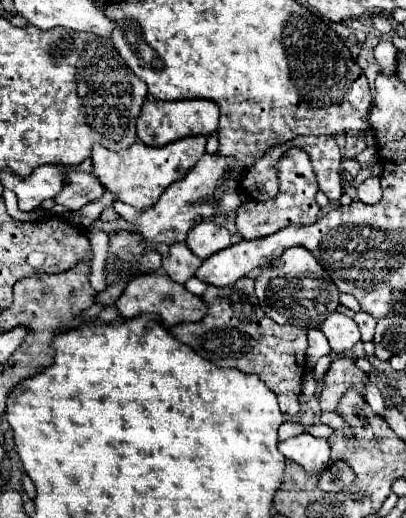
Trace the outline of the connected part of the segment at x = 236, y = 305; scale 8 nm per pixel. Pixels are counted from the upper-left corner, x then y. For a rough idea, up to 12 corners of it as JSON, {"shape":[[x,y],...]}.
{"shape":[[253,279],[207,287],[207,315],[169,333],[217,367],[255,373],[301,409],[307,339],[259,307]]}

